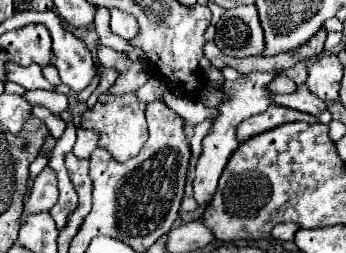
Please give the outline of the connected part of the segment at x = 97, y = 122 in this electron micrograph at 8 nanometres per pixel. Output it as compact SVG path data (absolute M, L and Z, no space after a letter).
M106 93L100 95L98 105L94 105L92 109L82 113L82 127L88 129L98 129L100 131L100 147L108 149L114 159L118 161L126 161L134 155L138 155L138 151L142 149L142 145L148 139L148 129L146 129L146 119L144 119L144 103L140 103L136 99L134 93L126 93L122 97L108 97Z

